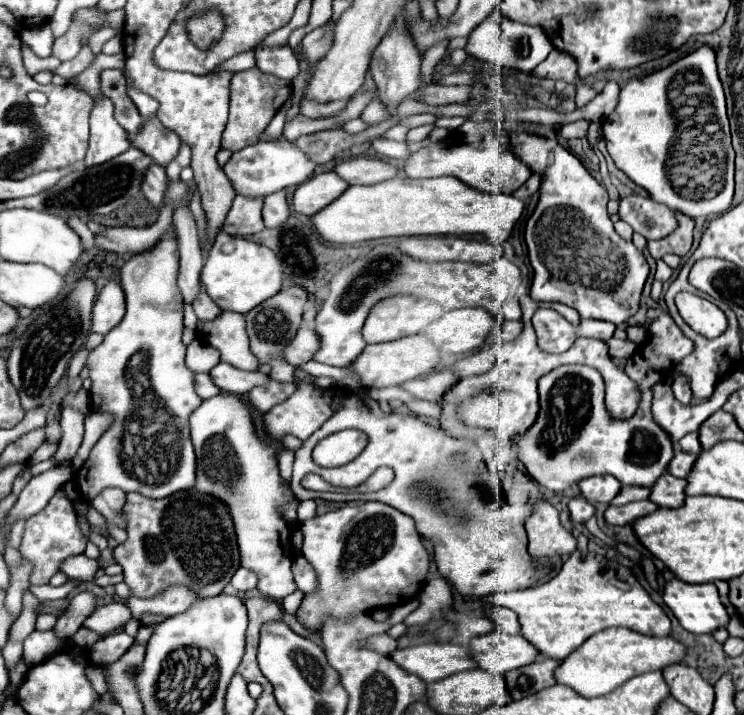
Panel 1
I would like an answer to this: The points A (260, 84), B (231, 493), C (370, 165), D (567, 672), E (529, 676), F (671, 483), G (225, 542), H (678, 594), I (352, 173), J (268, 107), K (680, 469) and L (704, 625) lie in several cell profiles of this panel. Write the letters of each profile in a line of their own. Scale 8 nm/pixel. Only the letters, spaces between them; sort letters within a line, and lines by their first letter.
A J
B
C I
D
E
F
G
H L
K

